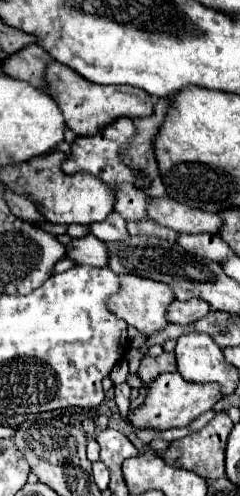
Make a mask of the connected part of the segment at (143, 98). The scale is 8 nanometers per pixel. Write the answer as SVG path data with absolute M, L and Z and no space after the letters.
M58 61L50 63L50 67L46 69L46 81L50 87L50 95L64 113L66 125L76 135L96 135L120 117L138 119L154 113L154 101L146 91L130 85L96 85Z

